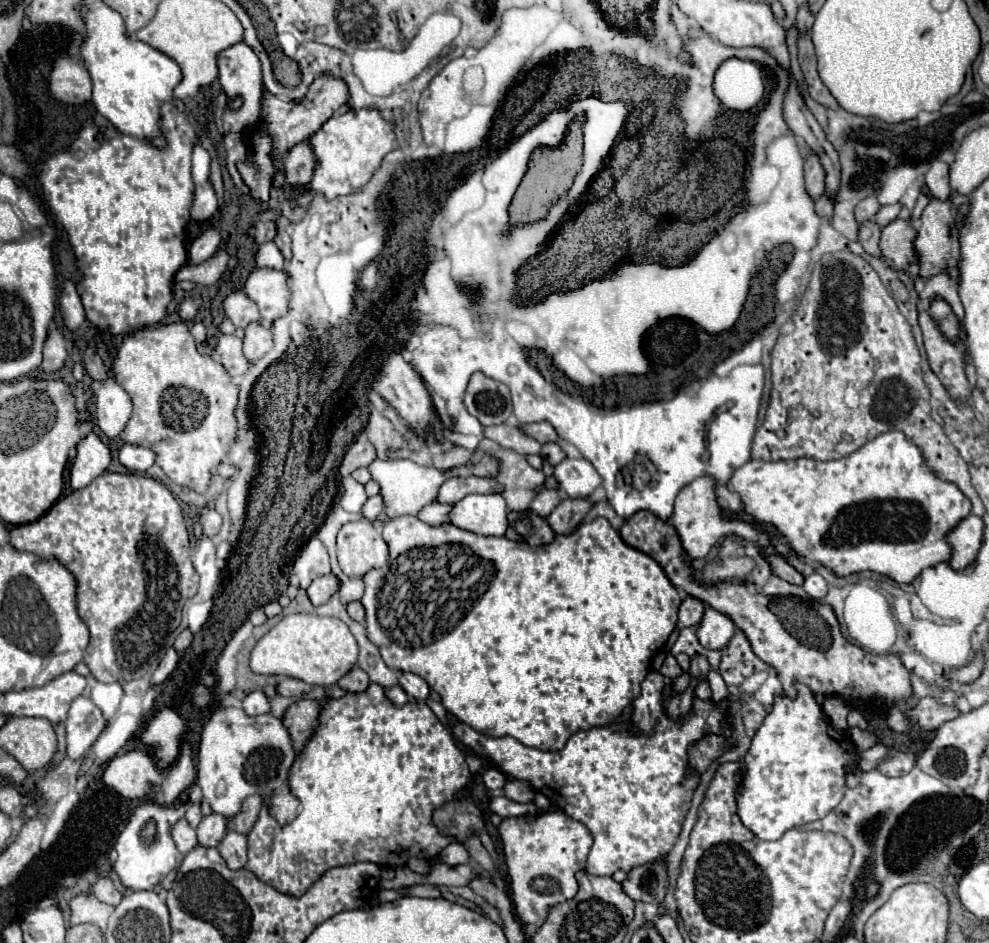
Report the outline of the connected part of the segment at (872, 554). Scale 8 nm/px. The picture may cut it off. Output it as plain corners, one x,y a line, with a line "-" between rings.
898,430
876,436
860,450
840,460
750,460
732,474
728,490
740,496
746,514
758,522
772,524
798,556
820,562
836,576
870,570
898,584
910,584
922,570
946,562
950,558
950,548
944,536
970,514
970,500
954,484
928,472
920,450

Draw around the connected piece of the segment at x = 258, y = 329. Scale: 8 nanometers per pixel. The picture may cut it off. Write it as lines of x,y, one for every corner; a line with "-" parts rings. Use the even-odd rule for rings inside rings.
258,320
256,324
248,324
244,330
244,356
250,362
256,362
272,348
272,330
270,324

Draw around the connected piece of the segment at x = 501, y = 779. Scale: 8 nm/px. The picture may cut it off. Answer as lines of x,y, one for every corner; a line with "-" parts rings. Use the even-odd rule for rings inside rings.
488,768
482,774
482,778
484,778
484,784
488,790
502,790
506,784
506,776
498,768

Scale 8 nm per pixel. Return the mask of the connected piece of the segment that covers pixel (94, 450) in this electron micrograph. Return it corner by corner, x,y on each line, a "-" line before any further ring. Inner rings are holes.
92,432
78,444
78,456
70,468
70,486
80,490
88,486
110,466
108,446

